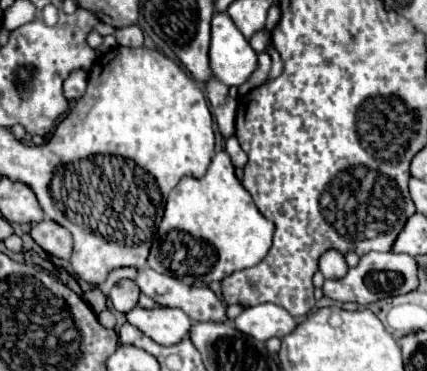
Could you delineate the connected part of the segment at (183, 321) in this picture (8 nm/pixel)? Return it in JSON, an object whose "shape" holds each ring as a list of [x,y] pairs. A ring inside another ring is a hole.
{"shape":[[[135,307],[127,313],[127,321],[161,345],[175,345],[189,337],[193,321],[179,309]]]}

